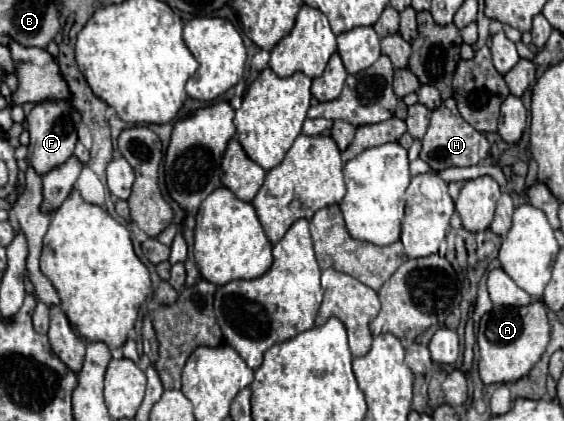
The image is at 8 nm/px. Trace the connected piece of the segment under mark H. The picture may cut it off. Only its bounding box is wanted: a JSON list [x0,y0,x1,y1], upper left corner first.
[420,98,490,172]

